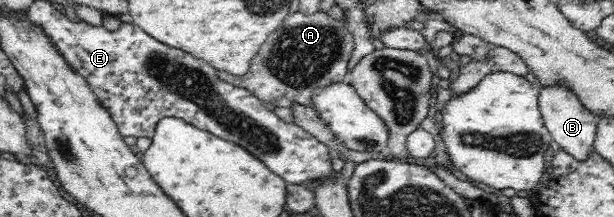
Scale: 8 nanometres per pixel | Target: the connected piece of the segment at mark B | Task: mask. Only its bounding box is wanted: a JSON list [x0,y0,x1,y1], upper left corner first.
[537,85,598,160]

